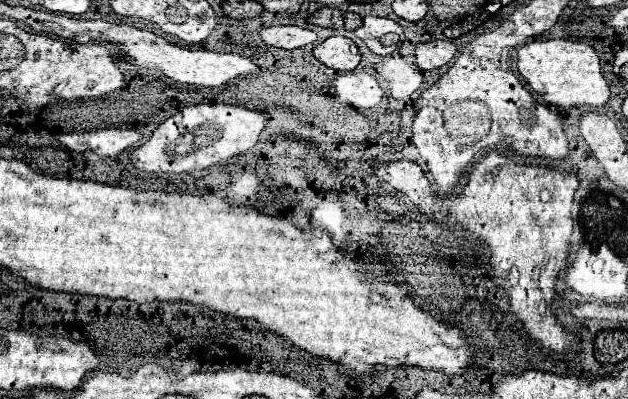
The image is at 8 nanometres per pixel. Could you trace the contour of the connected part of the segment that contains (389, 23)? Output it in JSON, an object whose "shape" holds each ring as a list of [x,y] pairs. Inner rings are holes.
{"shape":[[[364,17],[362,19],[362,27],[358,27],[354,31],[362,41],[366,41],[368,37],[380,39],[386,33],[398,33],[402,37],[402,27],[392,21],[392,19],[384,19],[384,17]]]}

